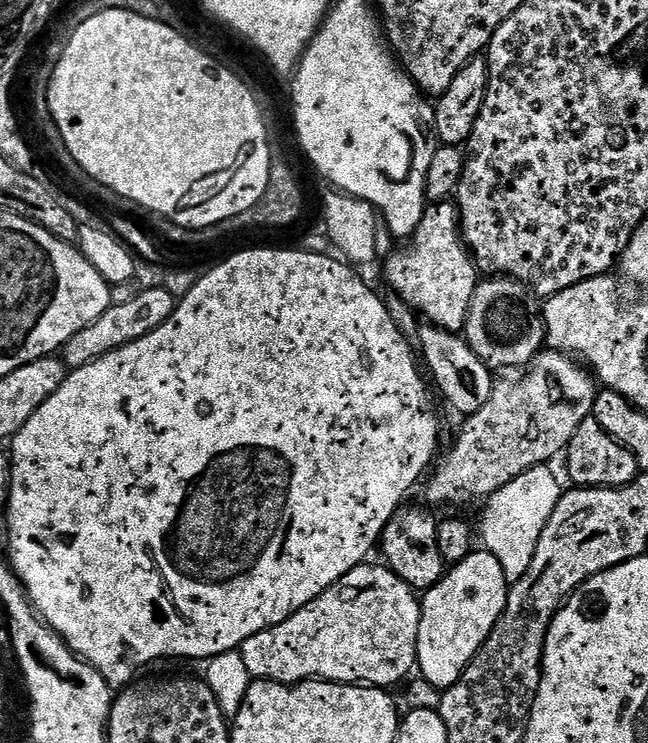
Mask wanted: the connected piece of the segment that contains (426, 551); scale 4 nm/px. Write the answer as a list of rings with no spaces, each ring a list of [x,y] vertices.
[[[408,507],[397,508],[394,518],[390,518],[383,536],[380,537],[378,548],[379,551],[384,551],[383,563],[392,569],[392,573],[402,578],[402,582],[409,584],[417,593],[423,594],[438,586],[445,574],[446,565],[442,550],[438,550],[437,517],[432,517],[427,512],[427,507]]]

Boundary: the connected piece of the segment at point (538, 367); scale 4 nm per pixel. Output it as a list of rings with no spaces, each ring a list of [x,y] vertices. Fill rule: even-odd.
[[[541,351],[524,374],[517,384],[493,383],[486,406],[482,406],[482,410],[463,421],[464,425],[456,436],[452,453],[445,458],[444,465],[437,470],[436,477],[432,480],[432,493],[428,496],[429,502],[427,501],[429,505],[458,499],[460,492],[456,487],[463,476],[476,476],[476,492],[481,498],[494,495],[499,488],[506,486],[506,482],[518,478],[518,474],[547,465],[552,462],[548,460],[554,459],[559,452],[561,455],[567,449],[570,438],[574,438],[574,430],[578,430],[585,418],[592,415],[598,384],[593,373],[577,363],[573,357],[562,352]]]

